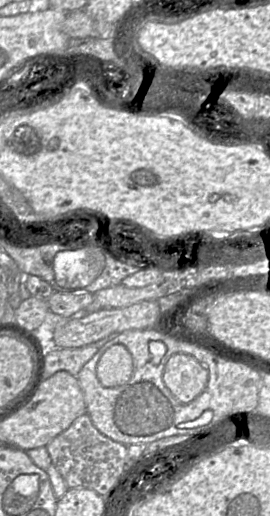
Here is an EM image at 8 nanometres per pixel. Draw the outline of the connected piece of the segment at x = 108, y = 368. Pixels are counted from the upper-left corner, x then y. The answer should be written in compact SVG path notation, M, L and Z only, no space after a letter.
M112 345L97 364L97 378L105 388L115 388L127 383L134 373L134 360L127 348Z

